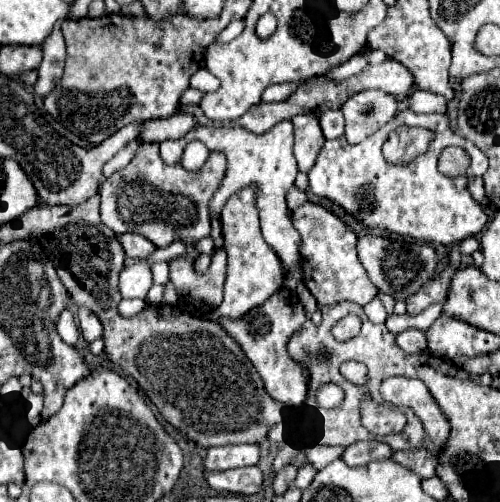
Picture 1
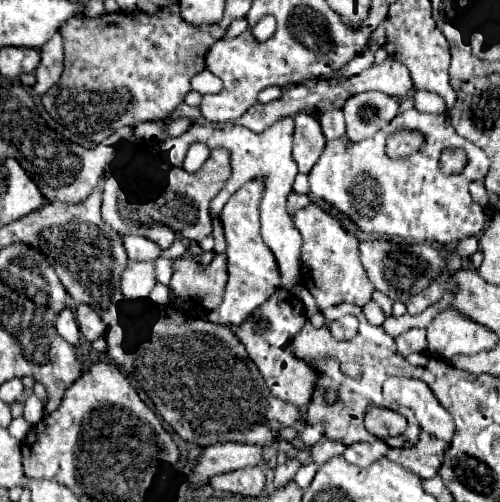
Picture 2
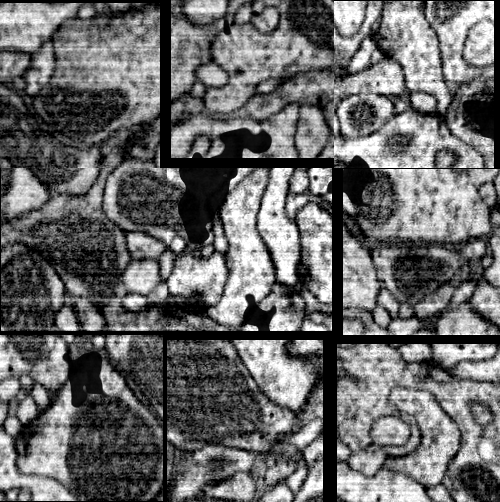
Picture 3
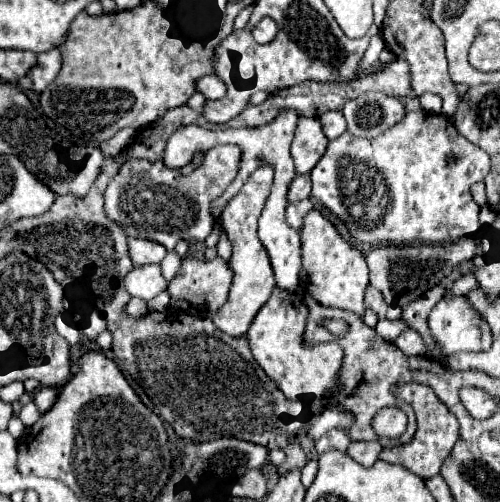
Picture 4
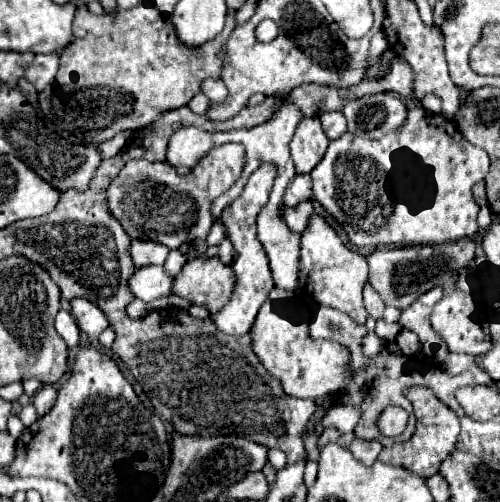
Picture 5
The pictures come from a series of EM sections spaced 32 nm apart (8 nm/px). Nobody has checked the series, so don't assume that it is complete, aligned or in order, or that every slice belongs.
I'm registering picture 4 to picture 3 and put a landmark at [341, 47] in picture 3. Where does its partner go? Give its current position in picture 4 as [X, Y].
[348, 47]

